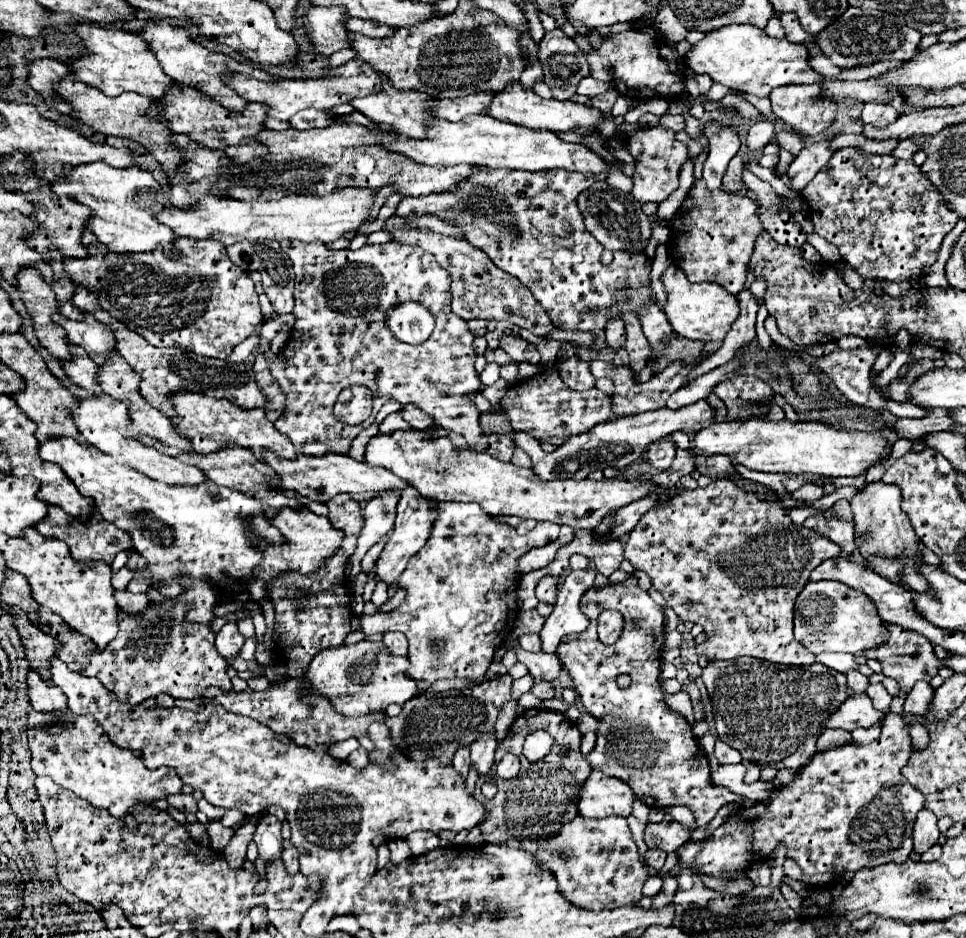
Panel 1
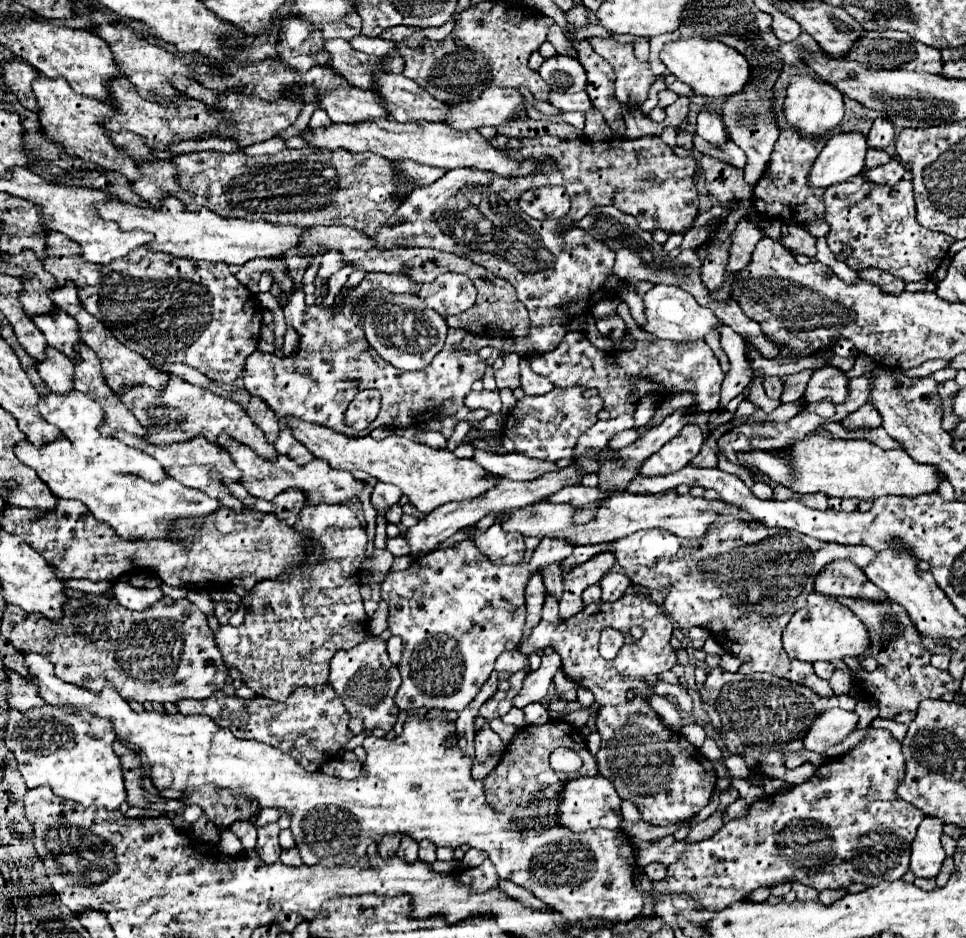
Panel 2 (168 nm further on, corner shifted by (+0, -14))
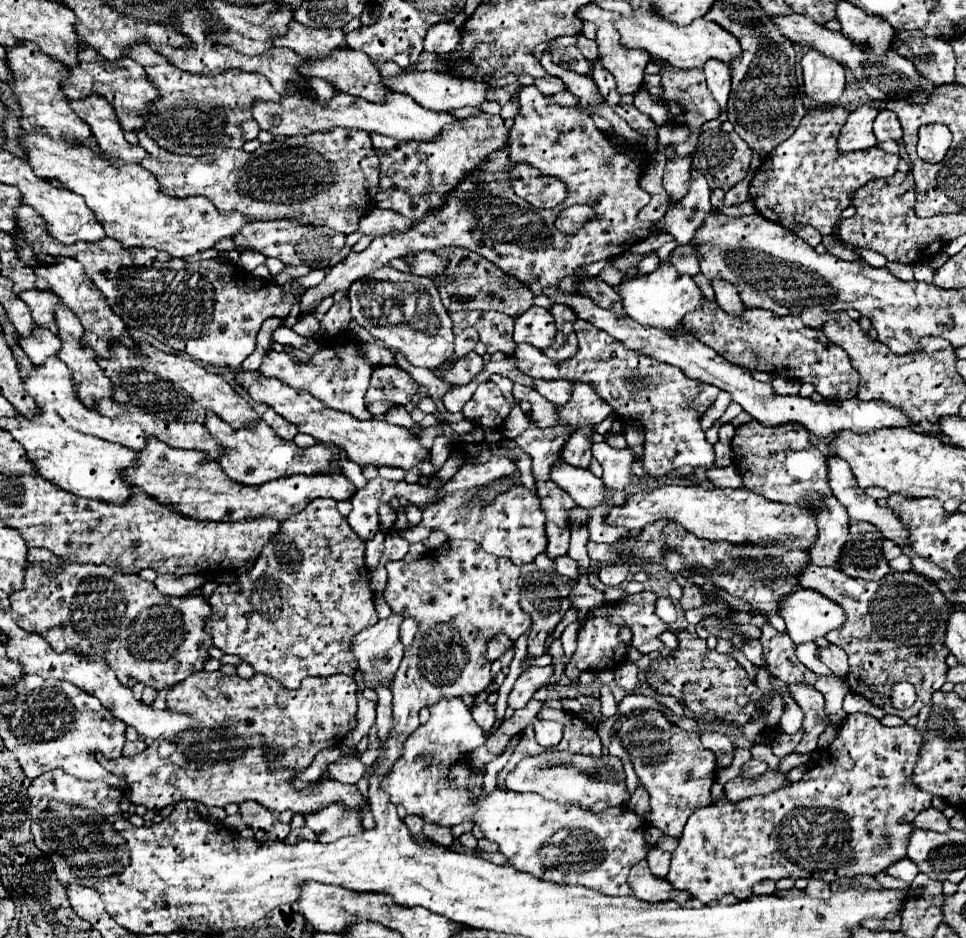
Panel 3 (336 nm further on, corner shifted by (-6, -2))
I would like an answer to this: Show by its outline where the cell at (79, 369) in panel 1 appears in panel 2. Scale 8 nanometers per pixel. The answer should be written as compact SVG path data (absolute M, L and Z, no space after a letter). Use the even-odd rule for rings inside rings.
M46 348L46 358L36 362L36 370L52 392L68 392L72 388L74 362L62 352L56 352L56 348Z

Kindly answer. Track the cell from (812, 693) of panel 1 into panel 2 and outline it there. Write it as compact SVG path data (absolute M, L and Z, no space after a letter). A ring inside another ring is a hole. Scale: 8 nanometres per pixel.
M714 668L706 676L706 684L699 692L700 700L714 710L718 710L724 726L722 740L730 754L738 754L746 760L752 774L762 778L780 778L788 784L800 784L814 774L814 766L804 764L794 770L784 766L784 756L802 750L802 740L806 730L812 726L816 716L828 708L842 706L844 710L854 710L856 700L850 694L820 698L810 688L780 680L772 674L748 676L742 680L738 674L730 674L722 668Z

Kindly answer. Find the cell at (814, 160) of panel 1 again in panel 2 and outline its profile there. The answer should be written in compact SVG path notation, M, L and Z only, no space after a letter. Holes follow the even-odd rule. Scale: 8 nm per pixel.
M840 132L834 134L820 156L816 158L812 172L808 176L810 186L832 186L856 176L864 168L866 156L866 136L860 132Z

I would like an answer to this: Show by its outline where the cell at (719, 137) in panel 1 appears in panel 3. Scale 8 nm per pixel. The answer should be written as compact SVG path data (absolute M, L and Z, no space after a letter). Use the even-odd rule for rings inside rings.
M712 60L706 68L706 82L708 82L708 90L712 94L712 98L716 100L718 106L722 106L718 120L726 122L726 100L728 100L728 92L730 92L730 68L726 68L726 64Z

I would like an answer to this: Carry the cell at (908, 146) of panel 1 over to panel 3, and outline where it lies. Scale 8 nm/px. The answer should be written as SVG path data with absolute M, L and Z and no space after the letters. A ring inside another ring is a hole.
M842 106L808 110L796 132L762 160L762 166L750 182L750 196L762 216L784 226L800 222L814 226L820 234L832 234L832 226L856 188L872 178L896 174L900 156L886 154L876 146L866 152L838 154L836 140L846 116L848 110Z

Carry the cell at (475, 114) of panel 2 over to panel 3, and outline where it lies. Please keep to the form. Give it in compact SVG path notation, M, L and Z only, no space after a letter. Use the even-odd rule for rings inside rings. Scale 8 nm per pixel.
M408 72L396 78L386 78L386 84L390 84L390 90L408 94L418 104L434 112L452 112L452 110L466 108L466 106L480 108L486 102L488 88L490 88L488 82L474 82L474 80L458 78L452 74L438 74L438 72Z

